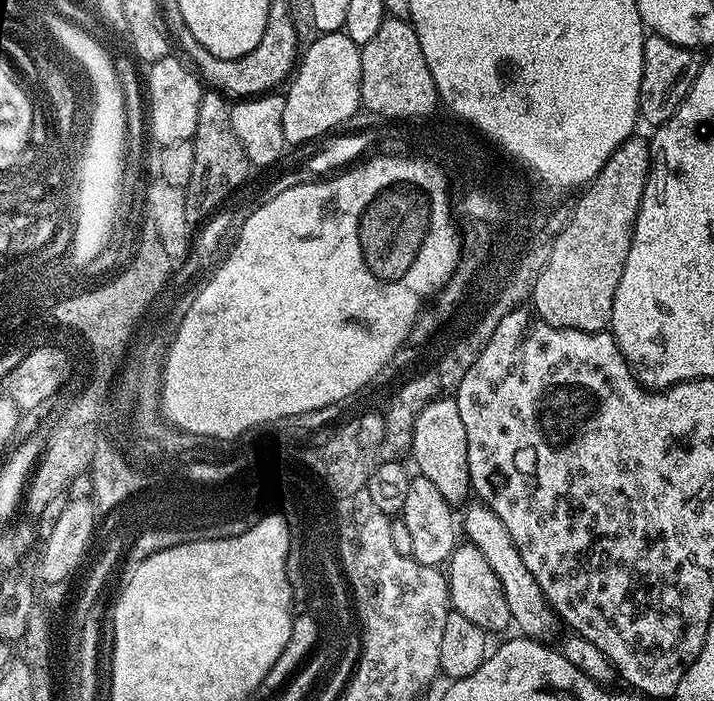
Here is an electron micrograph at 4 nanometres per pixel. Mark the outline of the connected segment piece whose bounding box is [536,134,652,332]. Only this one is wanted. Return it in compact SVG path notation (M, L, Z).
M633 134L624 142L620 152L602 174L592 180L583 189L584 203L576 219L569 224L568 230L554 247L550 262L542 270L540 284L537 284L536 301L540 311L551 321L555 328L569 328L583 332L602 332L611 325L614 294L618 290L618 282L622 278L622 270L626 266L626 254L630 254L632 235L636 229L638 210L642 202L642 194L646 190L648 168L652 164L652 150L647 139L640 134Z

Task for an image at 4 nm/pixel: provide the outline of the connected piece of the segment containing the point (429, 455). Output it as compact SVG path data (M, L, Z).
M451 395L431 400L418 414L412 435L410 460L416 463L415 471L419 475L434 482L438 494L442 494L448 504L460 506L469 499L467 496L470 496L472 483L468 469L466 426L462 426L462 414L458 414L458 406Z

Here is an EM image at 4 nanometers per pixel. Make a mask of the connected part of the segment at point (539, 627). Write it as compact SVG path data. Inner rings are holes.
M469 503L463 509L465 512L464 520L462 516L462 532L463 535L464 532L468 535L465 536L467 543L478 546L478 550L486 554L486 562L490 562L490 570L498 574L498 582L502 582L506 594L506 606L510 606L515 627L520 627L519 635L526 636L529 640L551 641L551 636L556 632L558 617L552 605L542 594L542 586L538 586L534 574L526 570L526 562L522 562L522 554L518 554L518 546L514 546L514 538L510 538L510 530L506 530L502 518L498 518L498 514L494 514L494 510L487 504L475 503Z

